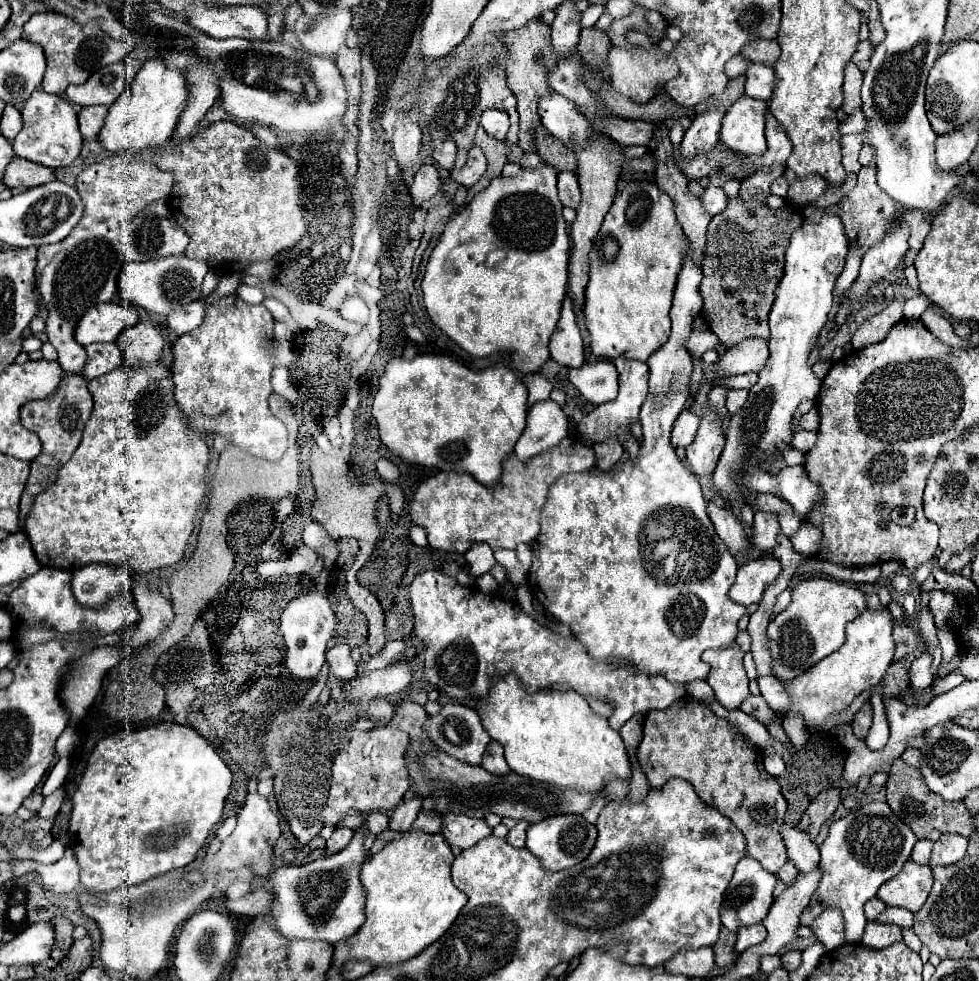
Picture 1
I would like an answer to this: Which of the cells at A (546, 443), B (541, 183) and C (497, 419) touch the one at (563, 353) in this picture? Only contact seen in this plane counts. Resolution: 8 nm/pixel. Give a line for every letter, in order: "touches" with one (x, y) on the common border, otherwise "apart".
A: apart
B: touches (556, 326)
C: apart

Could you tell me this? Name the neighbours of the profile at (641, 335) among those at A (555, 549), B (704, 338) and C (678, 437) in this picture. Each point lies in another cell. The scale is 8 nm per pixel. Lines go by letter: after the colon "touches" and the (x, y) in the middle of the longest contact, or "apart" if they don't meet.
A: touches (671, 305)
B: apart
C: apart

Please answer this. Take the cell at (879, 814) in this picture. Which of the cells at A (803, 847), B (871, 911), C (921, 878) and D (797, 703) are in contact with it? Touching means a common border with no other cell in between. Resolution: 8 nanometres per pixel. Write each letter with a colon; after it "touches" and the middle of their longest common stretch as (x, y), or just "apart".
A: touches (819, 856)
B: touches (864, 905)
C: touches (891, 878)
D: apart

